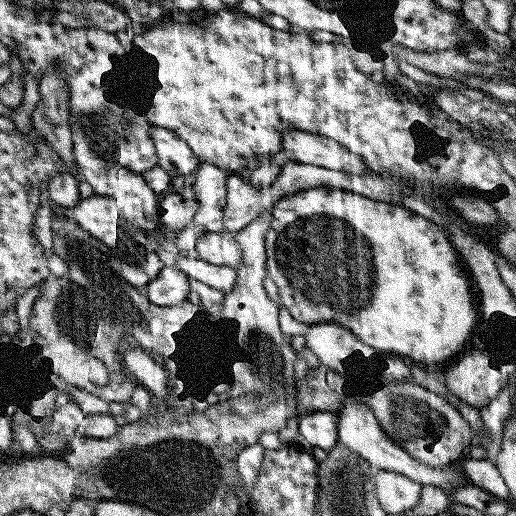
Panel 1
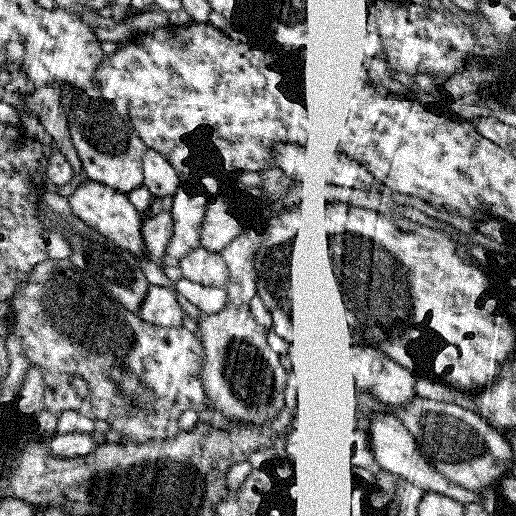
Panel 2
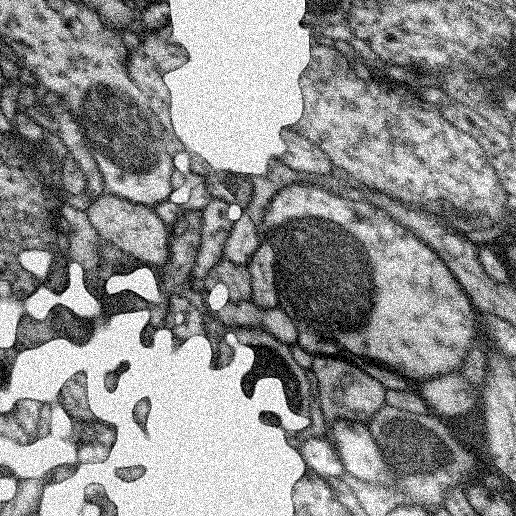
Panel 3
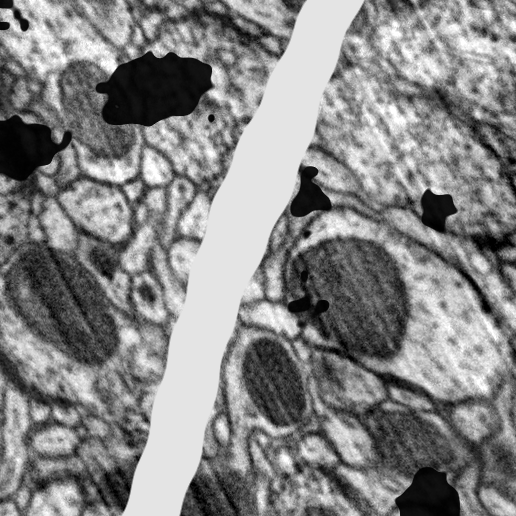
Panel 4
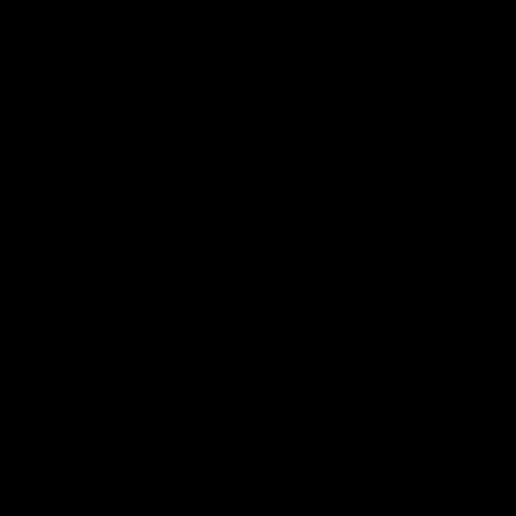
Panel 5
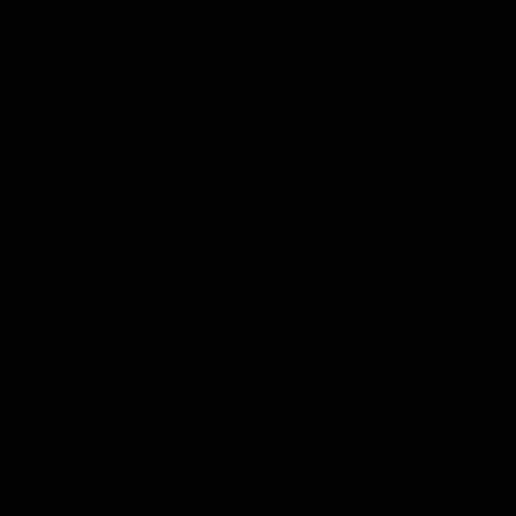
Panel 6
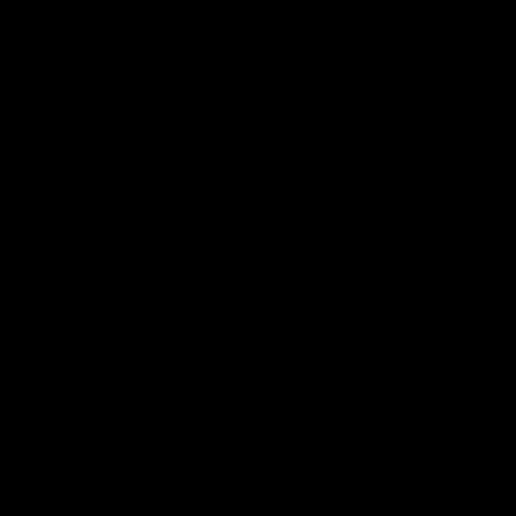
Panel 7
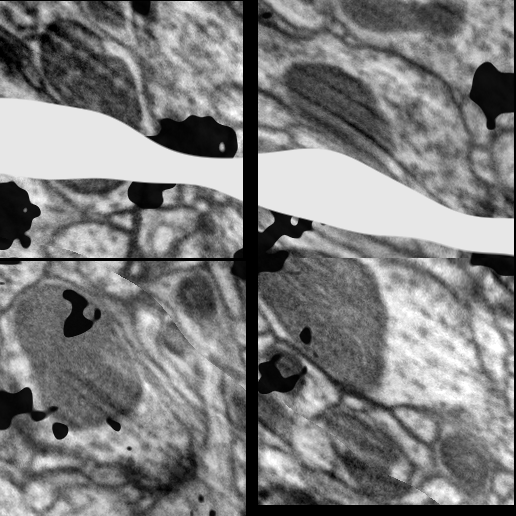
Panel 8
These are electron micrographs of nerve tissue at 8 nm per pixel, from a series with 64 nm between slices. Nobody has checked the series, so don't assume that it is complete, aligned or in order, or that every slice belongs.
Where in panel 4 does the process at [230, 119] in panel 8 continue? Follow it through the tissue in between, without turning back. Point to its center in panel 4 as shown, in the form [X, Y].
[324, 168]

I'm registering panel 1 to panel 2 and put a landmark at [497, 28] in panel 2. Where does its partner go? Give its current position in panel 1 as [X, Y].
[497, 12]

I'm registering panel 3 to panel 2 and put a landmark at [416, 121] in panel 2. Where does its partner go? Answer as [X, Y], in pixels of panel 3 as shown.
[375, 107]

